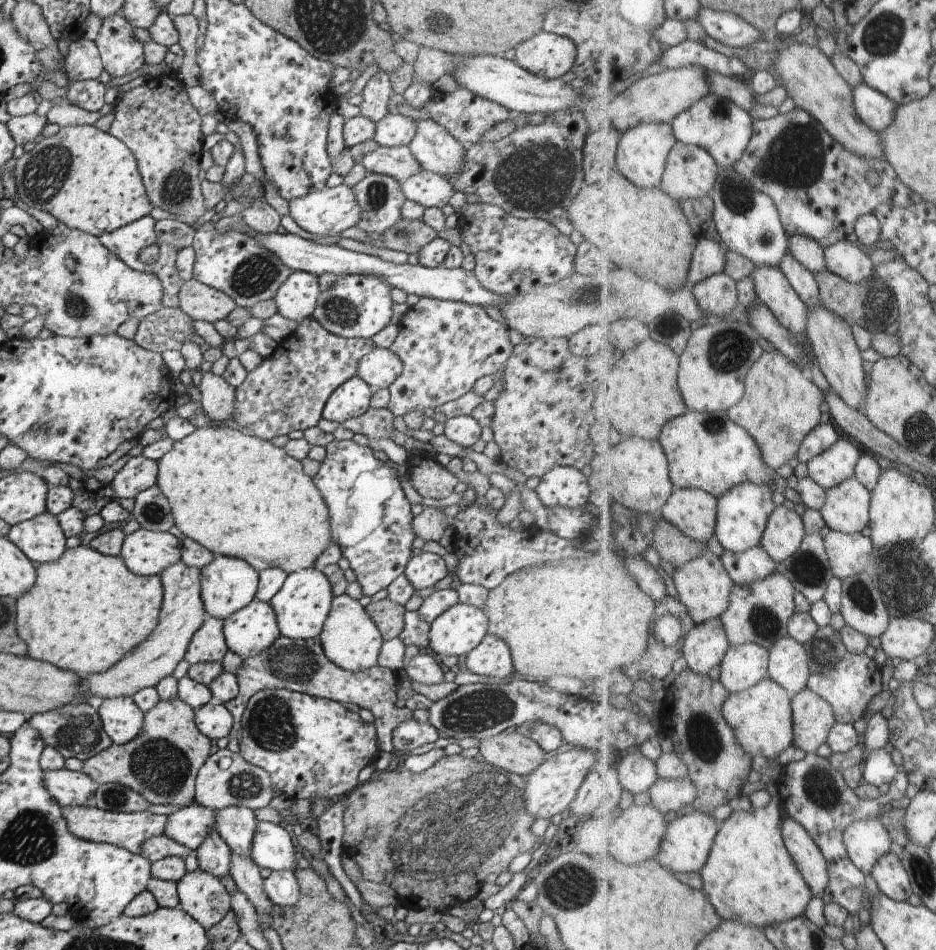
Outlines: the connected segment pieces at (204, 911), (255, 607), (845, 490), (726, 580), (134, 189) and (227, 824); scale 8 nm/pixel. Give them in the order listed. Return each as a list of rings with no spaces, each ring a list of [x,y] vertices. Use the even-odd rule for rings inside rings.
[[[198,868],[177,883],[180,908],[204,929],[210,929],[231,910],[231,894],[220,879]]]
[[[257,599],[228,616],[223,624],[228,649],[243,659],[262,654],[281,636],[276,612],[269,603]]]
[[[857,477],[830,489],[823,514],[832,530],[862,533],[872,524],[874,493]]]
[[[710,548],[706,554],[696,558],[696,560],[676,568],[674,575],[680,600],[688,606],[690,616],[694,619],[695,624],[704,624],[714,618],[722,618],[732,606],[734,590],[737,588],[736,580],[726,568],[722,556],[712,552]]]
[[[64,126],[54,136],[30,145],[16,163],[14,178],[18,196],[26,206],[49,212],[59,223],[98,238],[149,215],[153,210],[134,154],[118,138],[94,126]]]
[[[226,806],[215,812],[218,816],[216,831],[221,834],[231,852],[251,858],[252,838],[258,824],[254,812],[242,806]]]

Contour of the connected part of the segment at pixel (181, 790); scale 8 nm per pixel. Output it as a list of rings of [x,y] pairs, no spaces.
[[[179,697],[174,700],[159,700],[158,704],[148,710],[144,716],[142,730],[138,736],[134,736],[127,744],[112,744],[102,753],[96,754],[93,758],[84,761],[82,771],[86,776],[94,778],[99,786],[106,783],[116,783],[126,786],[138,792],[150,805],[163,804],[174,807],[175,812],[184,806],[190,806],[195,802],[195,782],[199,769],[208,760],[211,749],[210,738],[207,738],[198,731],[194,722],[194,709],[190,708],[186,702],[182,702]]]

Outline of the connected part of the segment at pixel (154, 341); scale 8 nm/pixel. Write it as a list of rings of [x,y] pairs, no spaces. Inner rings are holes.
[[[161,307],[158,312],[141,319],[138,332],[136,332],[133,340],[137,346],[144,348],[144,350],[153,351],[160,355],[166,350],[180,350],[186,342],[194,342],[194,344],[203,348],[206,342],[196,334],[192,322],[194,320],[187,316],[179,307]]]

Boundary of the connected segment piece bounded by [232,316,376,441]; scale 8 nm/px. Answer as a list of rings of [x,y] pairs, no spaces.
[[[312,316],[304,318],[299,325],[298,341],[294,342],[294,350],[288,351],[277,344],[277,348],[268,358],[262,358],[262,363],[256,370],[248,373],[245,382],[235,389],[233,422],[249,428],[254,436],[269,441],[274,437],[289,435],[291,432],[317,427],[323,414],[324,406],[330,394],[356,375],[356,366],[362,356],[375,349],[371,339],[344,338],[327,332]]]

